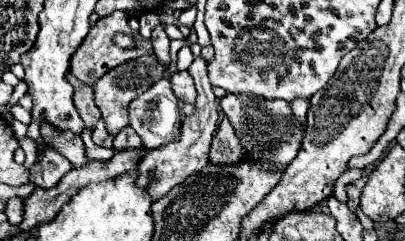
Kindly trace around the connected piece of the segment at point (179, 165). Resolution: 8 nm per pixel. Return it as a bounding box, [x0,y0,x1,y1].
[136,55,218,201]

